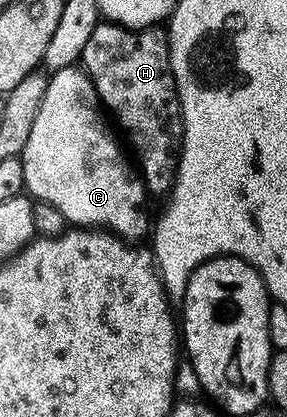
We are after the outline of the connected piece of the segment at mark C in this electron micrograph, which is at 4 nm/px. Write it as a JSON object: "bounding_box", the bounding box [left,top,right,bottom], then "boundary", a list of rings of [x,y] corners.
{"bounding_box":[19,66,150,242],"boundary":[[[73,66],[71,68],[63,68],[57,72],[51,73],[48,76],[48,85],[46,86],[46,98],[42,98],[42,106],[38,109],[38,118],[34,118],[34,127],[30,130],[30,138],[26,142],[26,146],[22,150],[22,154],[19,156],[22,162],[22,174],[24,175],[24,187],[29,197],[35,198],[42,203],[49,203],[54,206],[55,209],[60,210],[65,215],[67,223],[72,226],[79,226],[81,228],[94,228],[97,230],[107,230],[109,232],[115,232],[121,240],[127,240],[129,242],[140,242],[140,240],[149,235],[150,232],[150,220],[148,224],[148,203],[150,203],[150,197],[147,188],[144,186],[144,181],[137,169],[134,167],[133,161],[124,157],[124,152],[120,149],[120,144],[116,141],[117,133],[111,132],[108,129],[109,121],[104,121],[105,113],[102,111],[102,105],[100,102],[100,96],[96,92],[96,87],[91,78],[88,77],[87,72],[83,67]]]}

